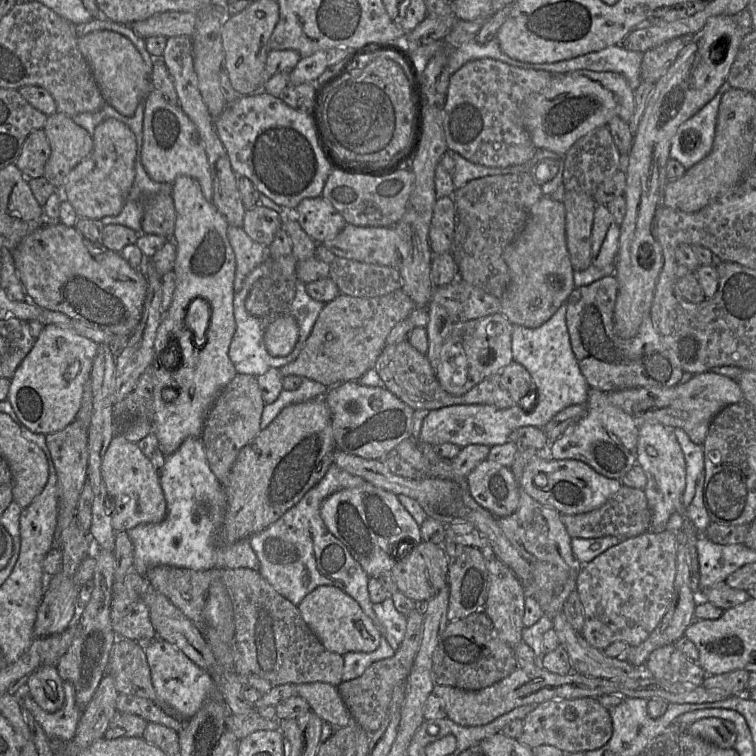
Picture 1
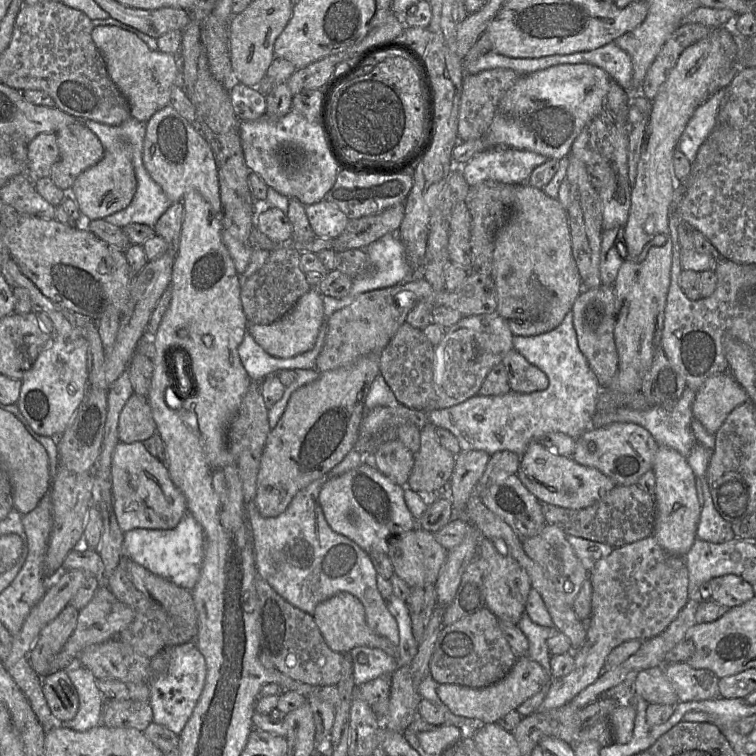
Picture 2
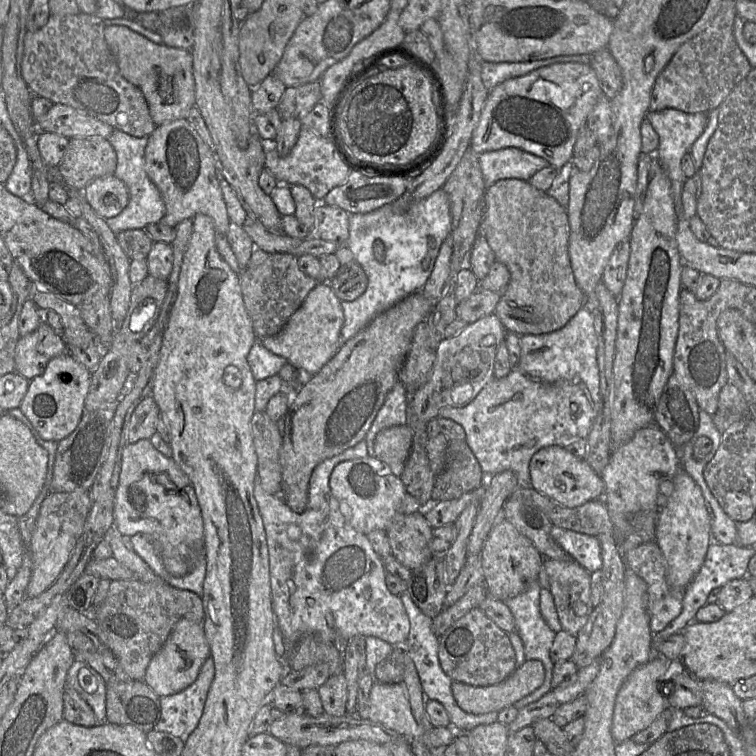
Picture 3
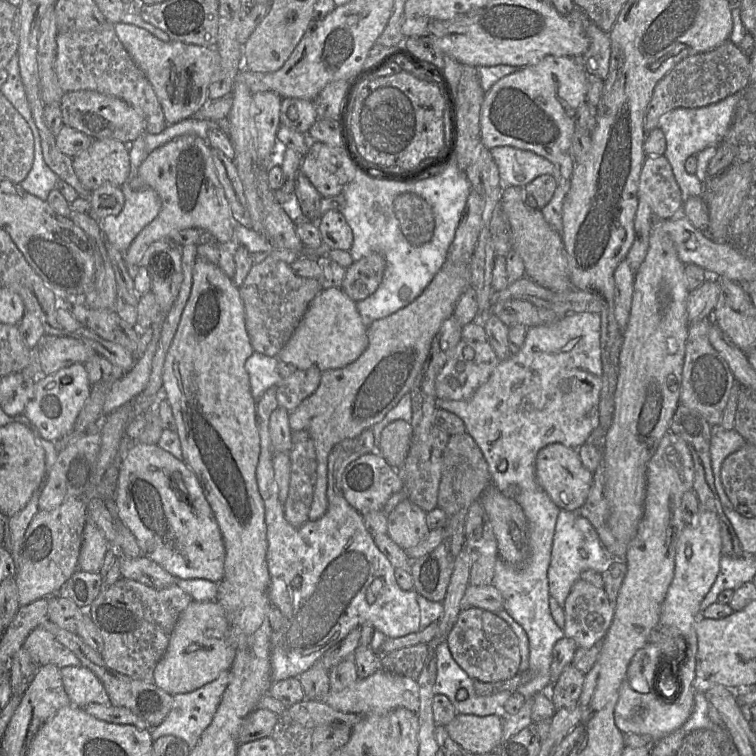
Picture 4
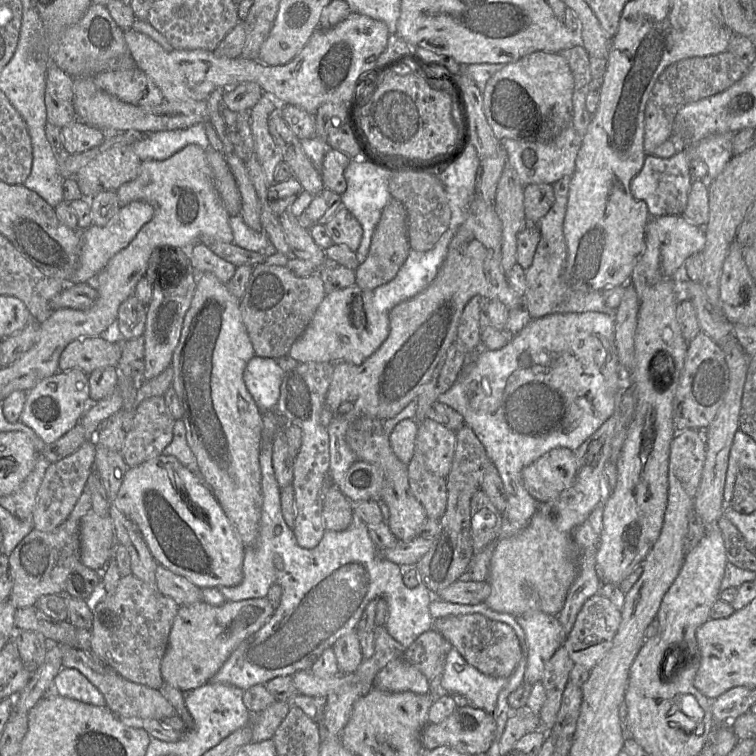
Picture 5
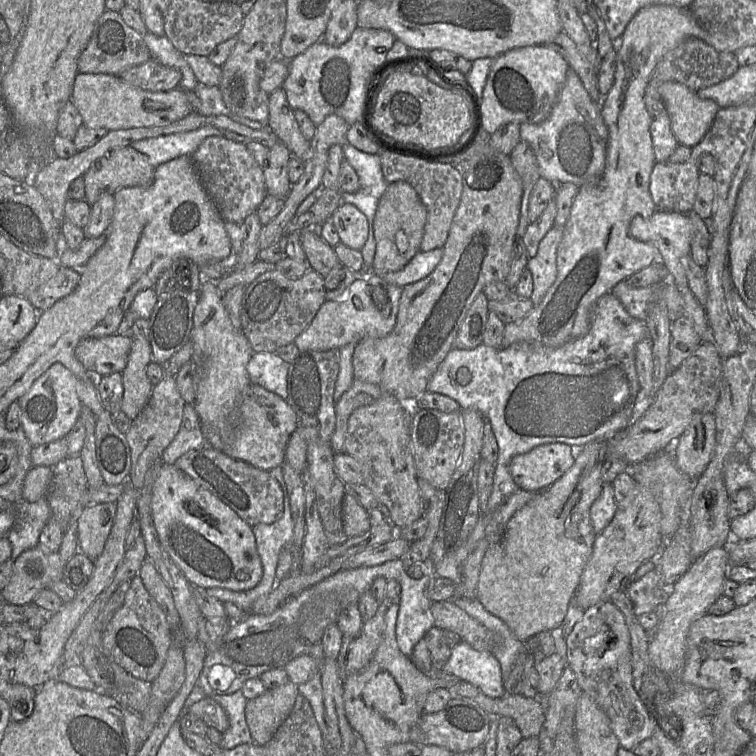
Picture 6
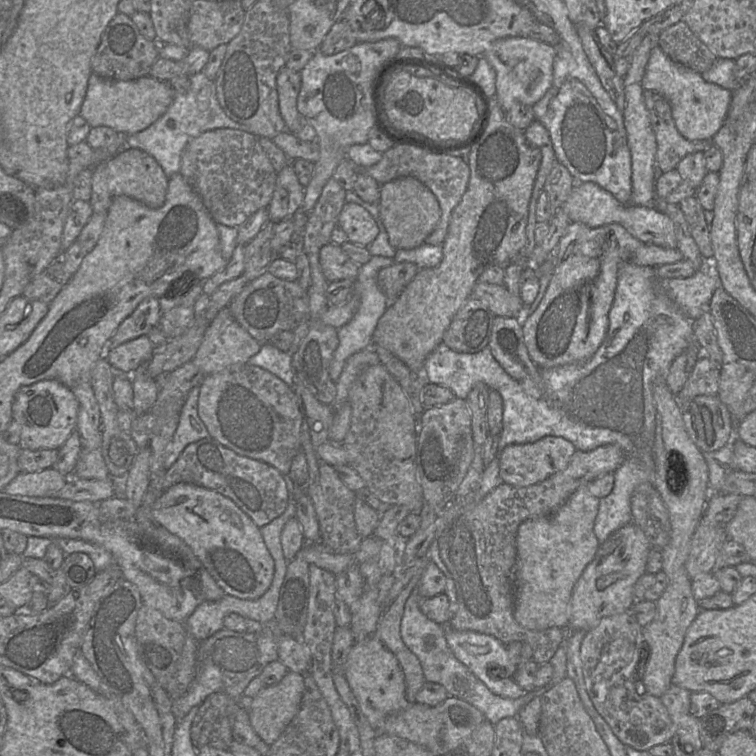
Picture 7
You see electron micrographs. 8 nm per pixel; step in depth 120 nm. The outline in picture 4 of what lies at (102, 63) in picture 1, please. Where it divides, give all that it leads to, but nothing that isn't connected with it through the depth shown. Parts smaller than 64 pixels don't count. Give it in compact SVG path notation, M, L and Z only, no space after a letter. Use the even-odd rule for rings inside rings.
M122 22L114 24L114 29L126 51L152 85L161 104L166 126L193 117L208 101L209 85L218 74L221 61L216 47L164 43L147 30Z

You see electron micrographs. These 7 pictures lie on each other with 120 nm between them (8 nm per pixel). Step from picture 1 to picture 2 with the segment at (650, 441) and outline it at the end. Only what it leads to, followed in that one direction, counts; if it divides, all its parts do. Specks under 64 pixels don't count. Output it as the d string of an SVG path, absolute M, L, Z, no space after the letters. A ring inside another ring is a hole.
M665 446L658 448L653 459L652 471L656 480L656 516L652 536L668 553L683 557L697 539L701 505L697 495L696 476L684 456Z

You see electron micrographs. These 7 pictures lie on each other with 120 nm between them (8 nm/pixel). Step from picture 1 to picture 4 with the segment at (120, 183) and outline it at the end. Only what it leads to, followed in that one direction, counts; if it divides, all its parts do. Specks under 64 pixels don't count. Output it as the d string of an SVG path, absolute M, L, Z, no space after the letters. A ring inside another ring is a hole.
M103 184L90 191L90 210L88 214L97 221L107 216L118 215L124 205L124 195L120 187L121 186Z

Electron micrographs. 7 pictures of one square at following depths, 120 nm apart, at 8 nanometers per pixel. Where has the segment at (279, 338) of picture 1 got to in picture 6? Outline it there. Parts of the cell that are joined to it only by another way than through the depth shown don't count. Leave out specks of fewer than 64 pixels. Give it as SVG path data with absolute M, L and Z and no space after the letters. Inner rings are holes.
M355 272L358 278L349 286L342 300L326 300L311 323L294 339L299 351L341 349L365 337L385 337L396 324L402 287L387 283L372 272Z

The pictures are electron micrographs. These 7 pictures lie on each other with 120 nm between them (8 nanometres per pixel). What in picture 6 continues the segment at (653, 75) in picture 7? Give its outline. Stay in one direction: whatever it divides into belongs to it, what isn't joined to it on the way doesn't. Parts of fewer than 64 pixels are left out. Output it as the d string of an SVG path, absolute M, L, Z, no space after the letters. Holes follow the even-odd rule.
M662 82L658 91L667 109L672 132L680 145L694 147L697 145L710 128L720 107L711 99L702 99L697 92L690 90L684 84L678 82Z

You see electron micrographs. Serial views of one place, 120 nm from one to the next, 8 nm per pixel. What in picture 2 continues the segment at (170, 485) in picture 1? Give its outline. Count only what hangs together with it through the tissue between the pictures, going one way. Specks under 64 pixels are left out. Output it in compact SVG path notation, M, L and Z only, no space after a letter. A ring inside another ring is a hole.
M187 512L172 529L136 528L125 532L123 545L126 557L153 574L189 591L195 588L204 559L205 534L202 526L190 512Z

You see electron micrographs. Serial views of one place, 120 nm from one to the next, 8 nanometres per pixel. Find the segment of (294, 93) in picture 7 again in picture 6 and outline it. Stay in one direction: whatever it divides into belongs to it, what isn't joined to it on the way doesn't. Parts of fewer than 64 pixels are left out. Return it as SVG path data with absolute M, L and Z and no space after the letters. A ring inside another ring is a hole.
M283 88L275 89L269 95L269 118L266 125L286 146L293 157L305 162L310 149L310 142L302 135L293 110L287 101Z

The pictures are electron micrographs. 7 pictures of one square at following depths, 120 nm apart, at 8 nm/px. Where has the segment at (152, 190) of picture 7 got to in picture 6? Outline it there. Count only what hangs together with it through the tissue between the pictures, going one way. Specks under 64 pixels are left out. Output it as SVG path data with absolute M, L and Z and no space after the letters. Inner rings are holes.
M130 145L114 150L91 164L82 176L85 184L85 199L92 205L105 194L114 193L123 187L147 187L153 182L155 168L148 157Z

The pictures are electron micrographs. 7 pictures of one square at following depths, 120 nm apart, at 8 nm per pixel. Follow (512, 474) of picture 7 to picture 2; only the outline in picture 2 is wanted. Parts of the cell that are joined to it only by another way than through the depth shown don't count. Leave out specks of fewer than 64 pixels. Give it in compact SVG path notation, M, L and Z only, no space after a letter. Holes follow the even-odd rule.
M532 441L520 456L518 478L541 503L569 509L581 509L593 505L617 484L596 468L582 465L571 457L562 456Z

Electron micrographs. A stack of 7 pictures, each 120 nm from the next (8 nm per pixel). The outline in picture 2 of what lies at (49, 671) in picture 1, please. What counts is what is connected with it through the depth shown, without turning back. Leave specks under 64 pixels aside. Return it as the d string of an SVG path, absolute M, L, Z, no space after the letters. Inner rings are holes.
M56 670L43 677L41 687L55 722L66 722L75 717L79 698L64 670Z

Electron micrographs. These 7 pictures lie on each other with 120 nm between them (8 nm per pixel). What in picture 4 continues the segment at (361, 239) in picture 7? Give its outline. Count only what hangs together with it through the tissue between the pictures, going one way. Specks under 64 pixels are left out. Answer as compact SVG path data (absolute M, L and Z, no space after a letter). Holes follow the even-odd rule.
M329 210L318 218L316 224L327 250L350 250L353 243L353 232L340 210Z

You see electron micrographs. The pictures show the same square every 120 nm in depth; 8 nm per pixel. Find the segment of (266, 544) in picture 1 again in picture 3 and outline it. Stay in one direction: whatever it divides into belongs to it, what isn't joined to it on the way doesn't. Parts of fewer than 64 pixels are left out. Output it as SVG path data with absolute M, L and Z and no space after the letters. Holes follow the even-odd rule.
M362 439L356 445L346 449L340 454L325 459L321 462L312 472L308 485L308 499L307 507L302 513L293 511L284 501L283 497L278 494L267 493L261 486L260 480L256 475L254 486L254 497L257 501L258 508L262 517L263 526L265 529L266 542L269 553L269 570L270 570L270 584L271 584L271 596L273 611L277 618L277 624L279 625L284 639L287 644L294 645L299 642L303 637L307 635L317 636L324 642L335 643L336 641L348 641L355 636L374 636L381 640L384 640L393 646L403 646L408 638L410 631L410 622L405 607L400 599L399 595L393 595L387 588L385 582L386 569L383 559L377 555L374 551L371 542L367 534L355 530L345 519L339 509L339 503L333 496L329 479L333 469L341 462L353 460L356 458L363 458L369 455L366 441Z

